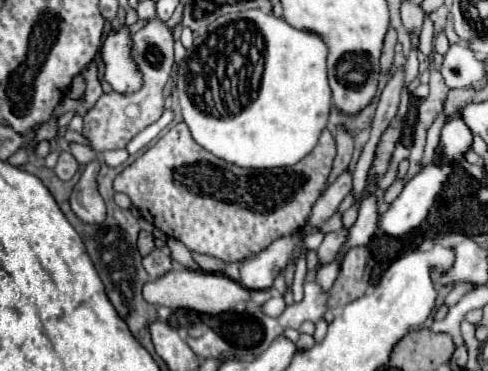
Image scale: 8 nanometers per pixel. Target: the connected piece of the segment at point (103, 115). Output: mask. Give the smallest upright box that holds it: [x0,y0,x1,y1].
[83,18,173,152]

